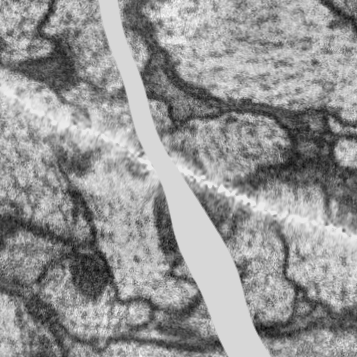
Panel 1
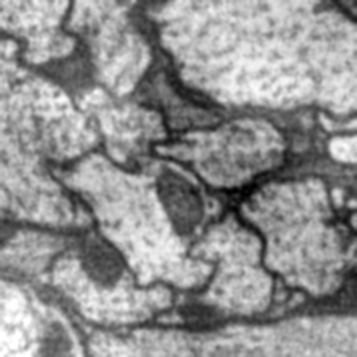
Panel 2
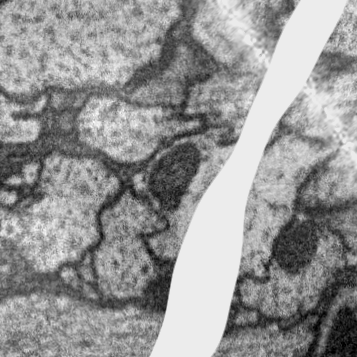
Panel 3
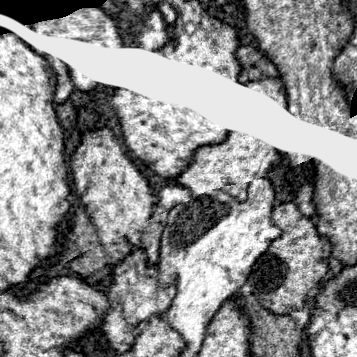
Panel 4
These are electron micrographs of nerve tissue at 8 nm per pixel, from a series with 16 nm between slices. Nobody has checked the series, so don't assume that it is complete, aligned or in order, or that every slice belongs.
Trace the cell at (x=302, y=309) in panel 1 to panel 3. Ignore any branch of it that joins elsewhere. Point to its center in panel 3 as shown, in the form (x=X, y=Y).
(x=84, y=271)

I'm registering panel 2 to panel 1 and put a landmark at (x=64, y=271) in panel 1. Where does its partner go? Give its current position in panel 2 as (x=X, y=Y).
(x=71, y=262)

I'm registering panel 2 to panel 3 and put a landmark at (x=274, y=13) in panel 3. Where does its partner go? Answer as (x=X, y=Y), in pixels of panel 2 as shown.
(x=79, y=33)

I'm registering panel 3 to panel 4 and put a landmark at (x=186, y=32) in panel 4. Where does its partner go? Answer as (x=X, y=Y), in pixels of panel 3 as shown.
(x=29, y=213)

